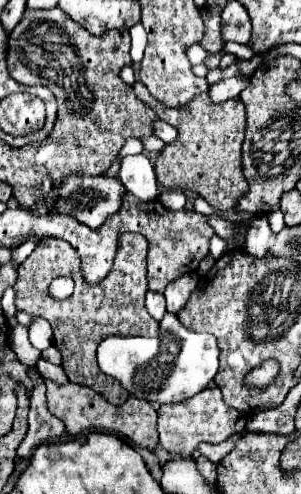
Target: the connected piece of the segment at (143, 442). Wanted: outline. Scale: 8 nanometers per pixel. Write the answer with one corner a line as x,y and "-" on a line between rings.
45,378
47,386
47,408
51,414
61,418
67,426
67,432
71,436
91,432
91,430
101,430
101,432
113,432
121,438
133,440
141,448
153,450
157,444
157,412
147,400
139,400
135,396
129,396
125,404
113,406
107,398
99,396
95,390
79,384
53,384
51,380

